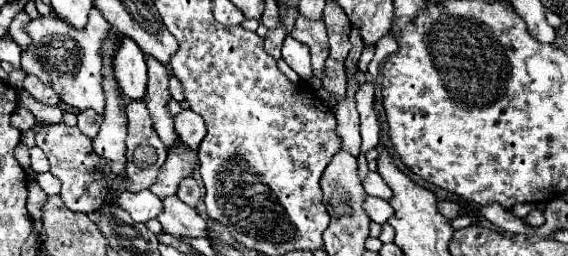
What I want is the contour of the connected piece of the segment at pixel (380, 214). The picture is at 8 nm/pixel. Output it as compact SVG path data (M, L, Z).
M367 197L367 199L365 199L365 211L369 213L371 221L375 221L375 223L379 223L379 225L387 223L387 219L393 215L389 201L379 199L379 197Z

